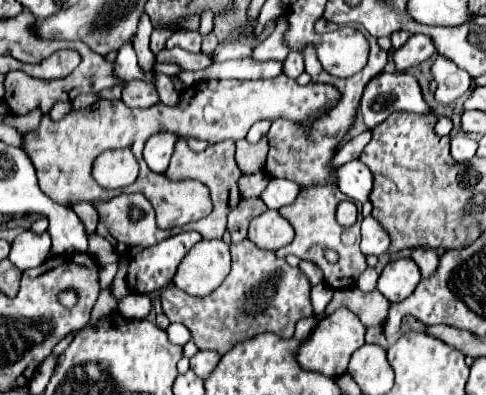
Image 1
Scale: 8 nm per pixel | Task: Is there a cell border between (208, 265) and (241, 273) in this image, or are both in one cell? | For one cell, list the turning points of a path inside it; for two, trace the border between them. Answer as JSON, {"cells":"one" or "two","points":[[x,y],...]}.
{"cells":"two","points":[[210,294],[212,294],[214,290],[217,290],[222,285],[222,282],[224,282],[226,276],[228,276],[228,274],[230,273],[230,244]]}

